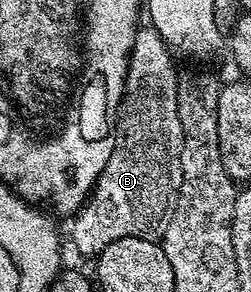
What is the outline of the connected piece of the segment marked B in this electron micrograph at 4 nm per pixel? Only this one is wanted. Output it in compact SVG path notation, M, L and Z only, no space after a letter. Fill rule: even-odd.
M138 29L133 41L133 51L129 54L125 93L121 96L119 113L115 119L111 160L107 160L99 180L93 185L92 194L72 219L73 246L81 254L96 256L103 247L115 240L156 239L165 233L169 218L173 215L173 207L177 204L177 193L181 191L181 141L185 139L177 103L179 70L173 67L172 57L174 55L156 30Z

